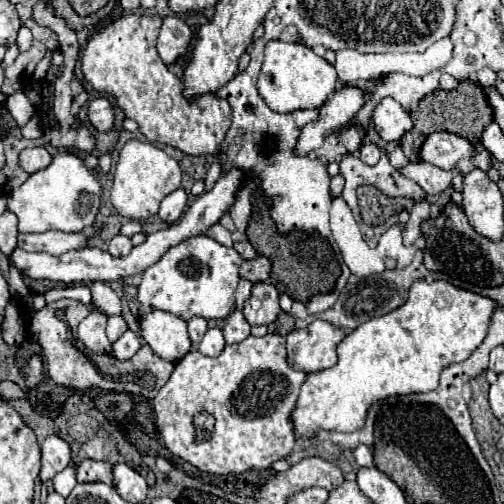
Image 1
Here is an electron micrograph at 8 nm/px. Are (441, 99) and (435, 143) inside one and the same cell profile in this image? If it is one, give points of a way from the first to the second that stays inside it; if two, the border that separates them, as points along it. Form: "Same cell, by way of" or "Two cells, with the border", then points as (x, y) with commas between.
Two cells, with the border (421, 161), (419, 155), (420, 148), (424, 140), (434, 132), (446, 131), (451, 134), (457, 134), (457, 136), (462, 136), (473, 144)

